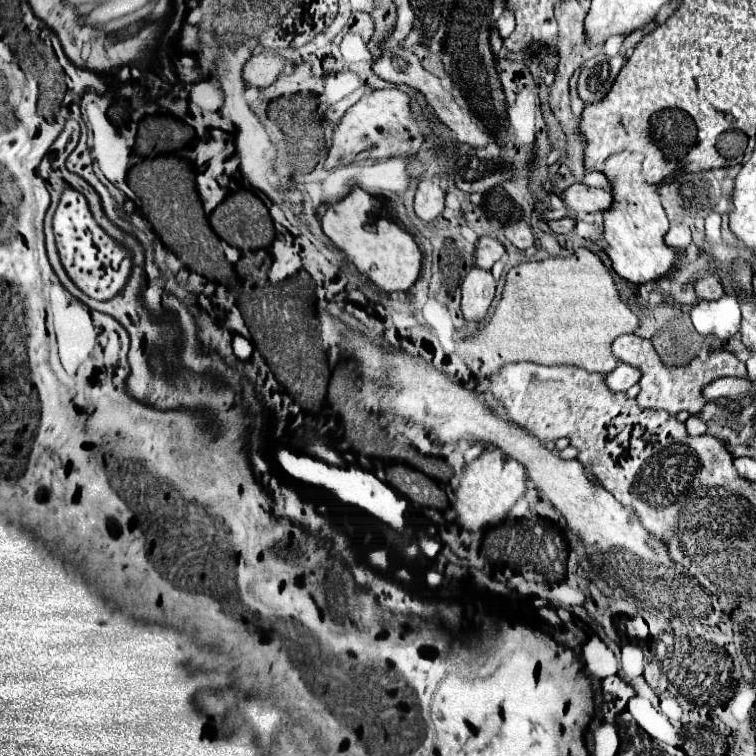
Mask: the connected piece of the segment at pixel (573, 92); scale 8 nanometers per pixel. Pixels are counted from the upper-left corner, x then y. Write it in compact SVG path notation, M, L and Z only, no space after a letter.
M577 69L569 81L571 108L574 115L579 118L586 104L578 97L577 82L580 75L580 69Z

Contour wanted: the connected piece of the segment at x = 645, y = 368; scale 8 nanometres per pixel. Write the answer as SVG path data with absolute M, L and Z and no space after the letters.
M620 335L618 339L614 339L612 353L618 357L620 363L636 367L642 373L638 381L640 393L636 397L638 405L642 409L656 409L656 411L662 409L662 411L668 411L670 415L676 415L678 411L688 411L696 415L706 405L706 399L702 399L702 393L700 393L706 383L718 377L746 377L744 363L726 351L712 351L704 361L694 359L686 367L666 367L656 355L652 343L638 335Z

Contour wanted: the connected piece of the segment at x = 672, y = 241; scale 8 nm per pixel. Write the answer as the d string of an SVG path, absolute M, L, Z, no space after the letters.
M674 225L670 227L668 235L666 235L666 243L678 251L686 249L690 243L692 243L692 237L690 237L690 229L686 225Z

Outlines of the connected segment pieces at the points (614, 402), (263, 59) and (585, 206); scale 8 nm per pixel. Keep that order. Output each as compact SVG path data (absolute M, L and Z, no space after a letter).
M514 363L506 365L492 381L492 393L508 409L510 421L530 429L542 443L550 443L560 437L568 437L570 445L578 449L578 461L584 465L586 475L600 485L600 437L606 431L606 417L636 415L636 401L626 399L624 393L610 393L604 385L604 375L588 373L572 365L536 365Z
M264 49L262 53L250 57L242 69L242 79L246 87L258 87L266 89L270 87L278 73L284 69L284 59L280 59L274 51Z
M574 183L568 189L560 193L562 203L572 215L582 215L582 213L598 213L610 207L612 195L610 191L604 189L588 189L582 183Z

